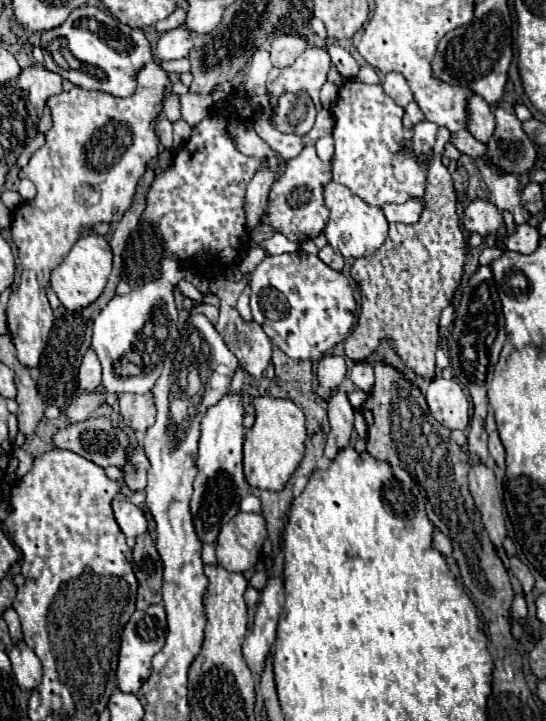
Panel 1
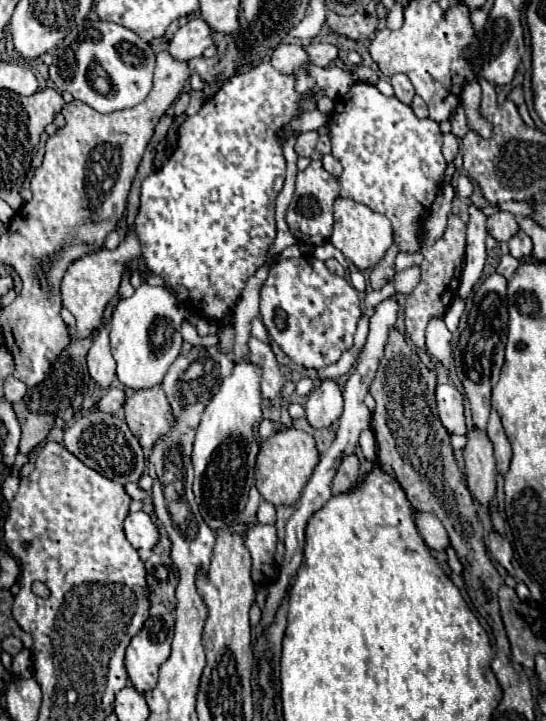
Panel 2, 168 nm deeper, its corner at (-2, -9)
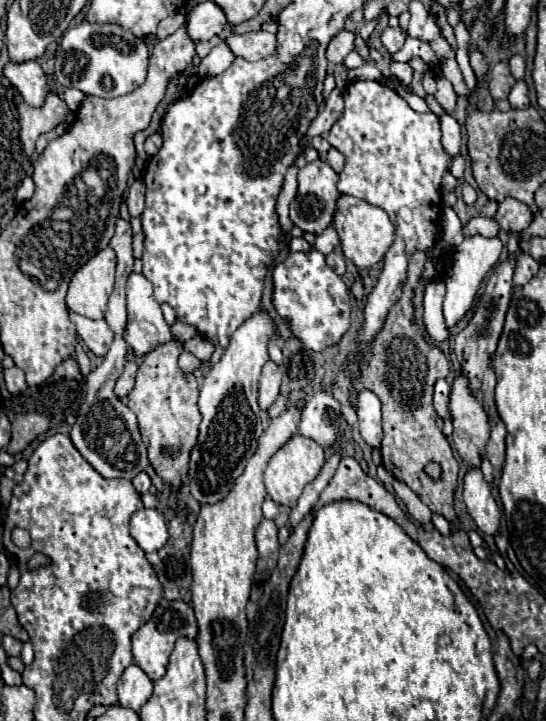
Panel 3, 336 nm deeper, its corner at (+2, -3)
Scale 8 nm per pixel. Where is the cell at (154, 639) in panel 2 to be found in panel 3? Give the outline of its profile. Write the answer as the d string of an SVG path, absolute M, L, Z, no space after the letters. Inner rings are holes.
M169 601L165 607L159 605L155 609L153 617L143 627L139 627L131 637L131 651L133 651L135 665L139 665L151 681L161 679L167 671L167 661L169 661L173 643L181 635L187 635L187 637L197 635L197 621L195 621L193 609L189 605L185 605L183 601Z

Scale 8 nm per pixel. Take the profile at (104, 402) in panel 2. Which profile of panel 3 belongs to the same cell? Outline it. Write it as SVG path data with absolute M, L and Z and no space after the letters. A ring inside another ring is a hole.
M129 361L125 365L125 371L121 373L121 377L115 383L115 397L119 397L119 399L121 397L127 397L127 393L135 385L135 373L137 373L137 365L135 365L135 361Z

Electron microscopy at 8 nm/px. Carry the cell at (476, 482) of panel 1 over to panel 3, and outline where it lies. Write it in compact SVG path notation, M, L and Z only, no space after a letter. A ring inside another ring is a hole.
M459 375L451 385L449 409L453 419L455 449L467 465L479 467L491 429L487 413L483 411L479 399L469 391L467 379L463 375Z

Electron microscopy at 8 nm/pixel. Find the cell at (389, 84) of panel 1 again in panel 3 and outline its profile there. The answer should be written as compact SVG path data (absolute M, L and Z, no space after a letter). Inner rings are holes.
M391 63L391 75L397 77L403 85L409 85L413 69L411 69L409 63Z

